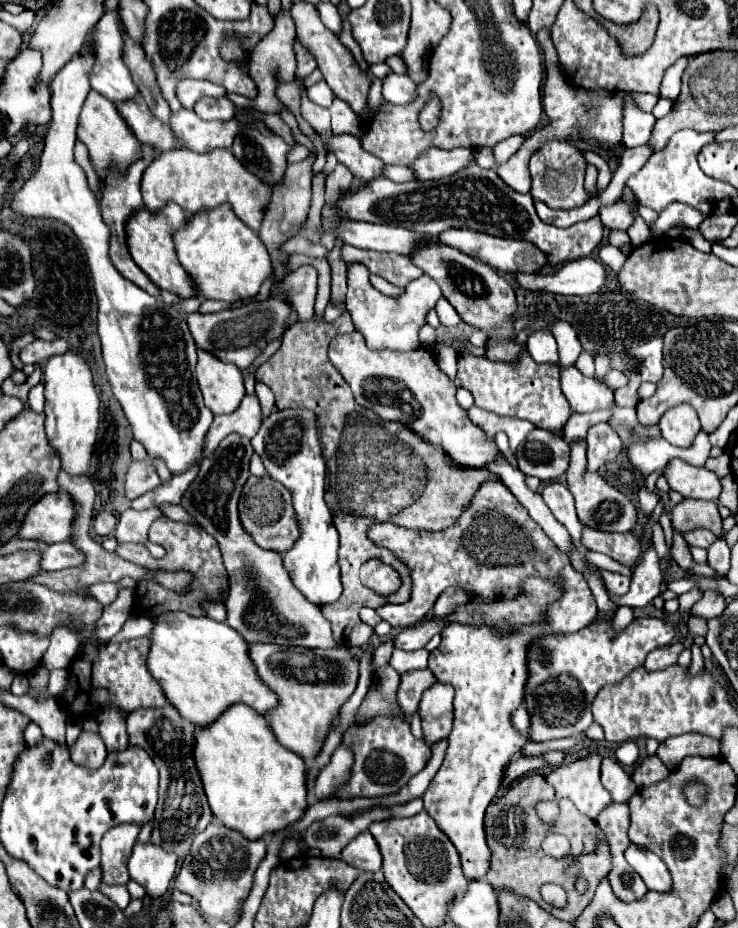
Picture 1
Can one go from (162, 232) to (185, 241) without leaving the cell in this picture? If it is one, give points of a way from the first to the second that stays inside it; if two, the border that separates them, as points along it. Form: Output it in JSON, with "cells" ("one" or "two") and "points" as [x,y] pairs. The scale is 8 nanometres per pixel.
{"cells":"two","points":[[189,215],[186,227],[179,229],[174,234],[173,239],[175,240],[179,261],[184,265],[188,274],[196,283],[199,297]]}

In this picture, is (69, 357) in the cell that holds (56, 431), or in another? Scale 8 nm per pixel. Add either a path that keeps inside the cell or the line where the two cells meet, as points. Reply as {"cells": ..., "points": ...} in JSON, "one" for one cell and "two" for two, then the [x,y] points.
{"cells":"one","points":[[57,431],[75,375]]}

